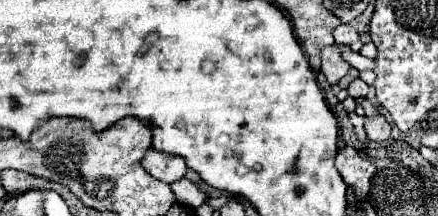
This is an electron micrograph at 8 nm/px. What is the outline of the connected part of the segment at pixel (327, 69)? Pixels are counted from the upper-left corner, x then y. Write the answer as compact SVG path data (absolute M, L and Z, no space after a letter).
M332 44L322 50L322 68L320 72L326 76L330 84L338 84L350 70L350 64L342 58L340 46Z

